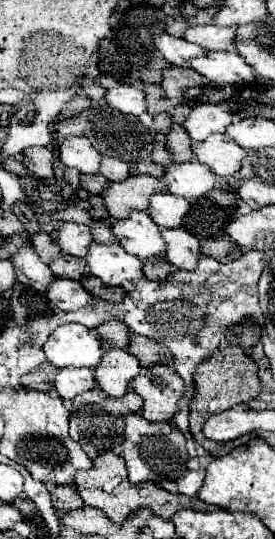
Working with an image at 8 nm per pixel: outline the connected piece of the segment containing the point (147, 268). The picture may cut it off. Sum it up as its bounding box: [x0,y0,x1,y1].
[144,257,172,281]

